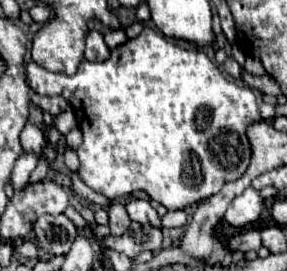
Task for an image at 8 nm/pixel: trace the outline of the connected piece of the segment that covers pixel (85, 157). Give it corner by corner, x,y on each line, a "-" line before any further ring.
145,27
135,39
127,39
123,45
119,45
117,49
111,51
111,57
107,61
101,61
101,63
91,63
91,61
83,61
77,69
75,75
61,75
61,73
49,73
47,69
35,65
35,61
27,61
27,79
29,79
29,85
33,87
33,91
37,91
39,95
61,95
69,101
69,105
73,107
73,113
77,115
77,123
79,123
79,129
83,131
83,143
79,147
79,161
81,161
81,167
79,167
79,177
95,191
103,193
105,197
111,197
111,199
119,199
119,197
125,197
125,195
131,195
135,191
145,191
151,195
153,201
161,203
163,207
167,209
187,209
187,207
193,207
195,203
199,203
201,199
209,199
211,195
219,193
223,183
225,181
233,181
233,179
239,179
247,165
249,165
249,159
251,159
251,147
249,147
249,139
245,135
245,127
253,121
259,121
261,115
259,115
259,107
257,107
257,99
255,99
255,93
251,87
239,87
235,85
233,81
229,81
227,75
221,72
221,69
211,63
211,59
199,49
199,47
181,47
181,45
175,45
171,43
167,37
161,32
154,31

